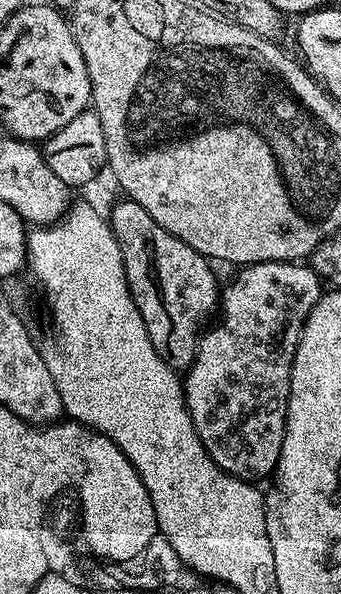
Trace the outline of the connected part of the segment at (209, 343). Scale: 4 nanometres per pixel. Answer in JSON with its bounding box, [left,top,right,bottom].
[183,261,325,483]

